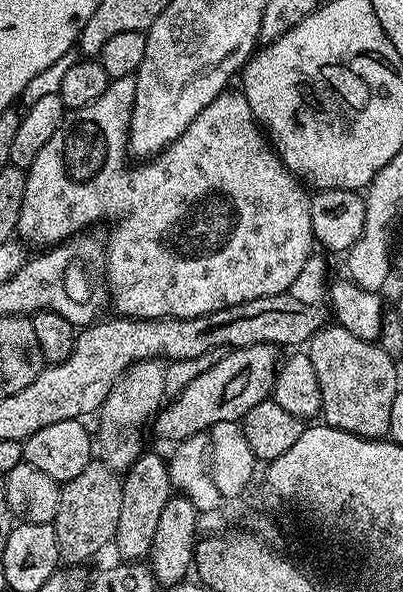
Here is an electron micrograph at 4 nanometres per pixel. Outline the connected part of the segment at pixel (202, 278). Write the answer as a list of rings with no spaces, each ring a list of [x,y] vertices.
[[[131,76],[126,78],[118,78],[112,80],[109,83],[106,94],[102,94],[102,98],[98,98],[98,102],[94,102],[90,106],[85,108],[78,108],[69,111],[65,115],[64,121],[58,126],[58,130],[54,130],[54,138],[50,138],[50,142],[46,142],[46,146],[42,146],[41,152],[38,153],[38,158],[34,158],[34,162],[26,170],[26,194],[22,194],[22,214],[18,214],[18,226],[16,231],[21,241],[32,244],[44,244],[40,246],[55,246],[57,244],[63,244],[65,240],[72,239],[73,236],[83,233],[88,230],[91,224],[100,224],[103,220],[113,220],[116,223],[116,229],[112,232],[112,237],[109,238],[108,244],[106,240],[106,287],[110,293],[111,303],[116,303],[116,308],[121,317],[131,318],[133,320],[161,320],[167,316],[173,316],[181,320],[182,318],[198,318],[199,316],[205,316],[211,312],[217,312],[223,308],[229,308],[235,304],[241,304],[242,302],[250,302],[251,300],[257,300],[258,298],[266,298],[267,296],[282,296],[288,291],[288,287],[294,282],[294,278],[298,278],[298,273],[302,271],[302,266],[306,266],[309,256],[314,252],[314,241],[312,238],[312,227],[310,226],[310,206],[312,205],[309,193],[306,191],[305,185],[301,183],[297,177],[292,175],[292,171],[281,162],[279,156],[276,155],[276,149],[272,147],[267,135],[262,131],[259,124],[257,124],[254,114],[250,110],[250,102],[246,102],[243,91],[225,90],[218,94],[218,98],[214,102],[210,102],[210,106],[206,106],[206,110],[202,110],[202,114],[198,114],[194,118],[194,122],[190,122],[190,126],[186,126],[186,130],[180,135],[175,142],[166,146],[163,150],[156,153],[155,156],[145,159],[137,168],[128,168],[128,160],[130,161],[130,153],[128,150],[128,123],[132,117],[132,111],[134,110],[134,90],[136,89],[135,79]]]

